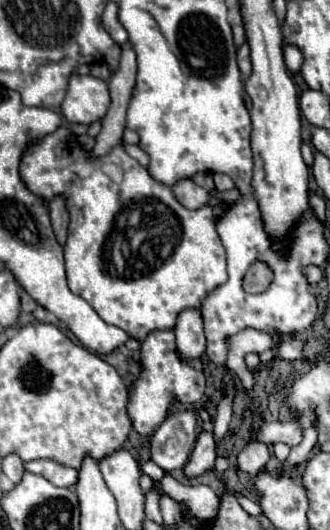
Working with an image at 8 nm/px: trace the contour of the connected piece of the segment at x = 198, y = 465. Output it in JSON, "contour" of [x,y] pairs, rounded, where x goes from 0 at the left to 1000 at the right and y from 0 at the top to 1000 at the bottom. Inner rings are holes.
{"contour":[[[612,813],[600,821],[594,843],[570,866],[570,874],[558,877],[558,896],[570,904],[594,904],[606,900],[618,889],[636,889],[648,881],[648,866],[655,866],[655,840],[648,840],[648,825],[642,817]]]}

